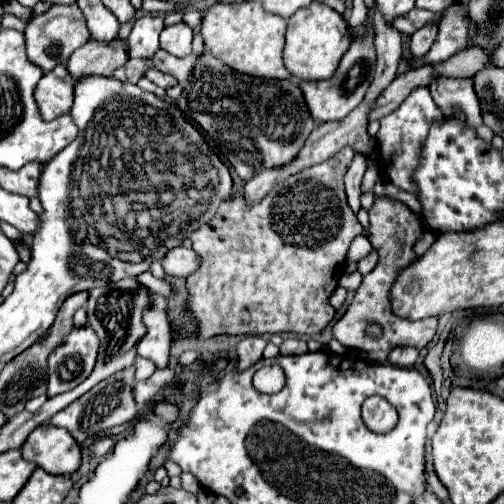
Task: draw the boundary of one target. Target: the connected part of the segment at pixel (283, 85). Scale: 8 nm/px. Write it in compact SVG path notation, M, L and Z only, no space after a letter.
M200 56L184 86L178 106L194 118L218 144L222 156L242 180L250 180L256 168L282 168L304 148L314 120L306 108L304 94L296 80L270 80L240 74L214 56Z

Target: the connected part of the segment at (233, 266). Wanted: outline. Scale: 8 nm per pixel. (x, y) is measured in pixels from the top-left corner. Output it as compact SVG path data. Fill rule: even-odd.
M350 148L336 152L330 160L310 166L284 182L280 182L264 200L246 204L242 194L222 202L216 216L190 234L192 250L200 256L196 272L186 276L188 302L192 314L200 322L200 336L214 334L318 334L334 318L336 310L328 298L338 286L338 278L346 268L346 252L354 236L362 234L362 226L350 212L344 194L344 174L354 158Z

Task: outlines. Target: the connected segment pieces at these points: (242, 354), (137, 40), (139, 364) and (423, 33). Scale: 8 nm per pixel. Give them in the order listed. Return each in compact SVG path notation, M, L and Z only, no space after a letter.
M244 336L244 340L236 346L238 352L238 370L246 370L246 366L256 364L262 358L266 342L260 336Z
M142 16L134 22L132 34L128 36L128 58L150 60L160 50L158 36L162 32L162 18Z
M140 356L135 358L134 364L136 366L135 378L137 381L147 380L156 370L156 366L153 362Z
M420 28L418 32L414 32L414 36L410 38L410 54L414 58L422 58L430 52L434 40L436 40L436 34L438 34L438 28Z

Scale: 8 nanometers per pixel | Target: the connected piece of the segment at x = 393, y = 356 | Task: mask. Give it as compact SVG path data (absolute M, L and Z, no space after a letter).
M394 346L390 350L388 362L394 364L394 366L408 366L408 368L412 368L416 358L418 358L418 350L416 348L412 348L412 346Z

